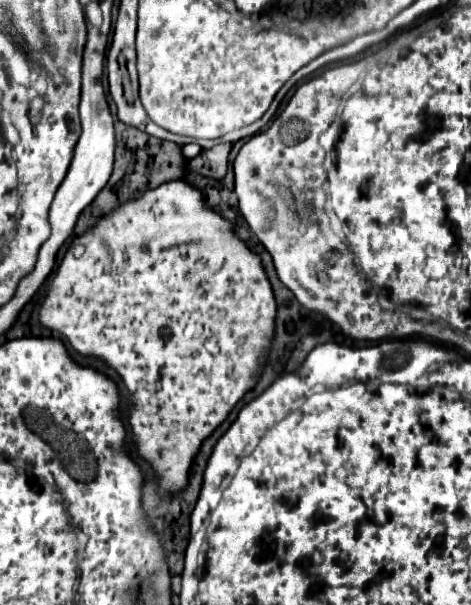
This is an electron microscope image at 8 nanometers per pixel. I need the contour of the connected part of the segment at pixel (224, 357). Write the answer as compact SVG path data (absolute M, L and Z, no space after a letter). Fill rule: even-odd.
M182 179L178 181L168 181L152 191L146 191L140 199L124 203L116 213L104 217L96 227L86 231L82 237L76 237L72 241L72 247L64 255L52 283L48 289L48 295L40 307L40 323L48 329L60 331L70 345L82 353L82 355L92 355L114 367L120 377L126 383L126 389L132 397L132 407L130 407L130 427L134 433L134 441L138 447L140 457L144 457L156 471L160 479L160 495L164 499L170 497L170 493L184 489L188 483L188 469L192 463L192 457L198 453L200 443L228 417L232 407L244 397L248 389L256 385L256 377L262 371L262 363L266 357L266 349L270 347L272 333L274 333L274 317L276 317L276 301L274 293L270 287L270 281L262 269L260 257L254 255L238 237L232 233L232 225L222 219L218 213L208 209L202 201L202 195L198 189L190 187ZM74 245L84 245L84 253L80 257L74 257ZM130 313L144 313L140 319L130 319Z

